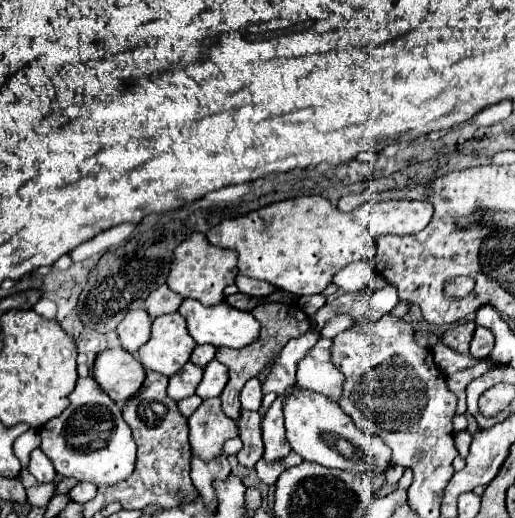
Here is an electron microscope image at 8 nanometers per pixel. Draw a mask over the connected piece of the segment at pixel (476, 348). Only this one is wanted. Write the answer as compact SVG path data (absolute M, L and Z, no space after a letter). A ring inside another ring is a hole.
M476 327L470 343L470 353L474 357L486 357L492 349L494 349L494 333L486 327Z

